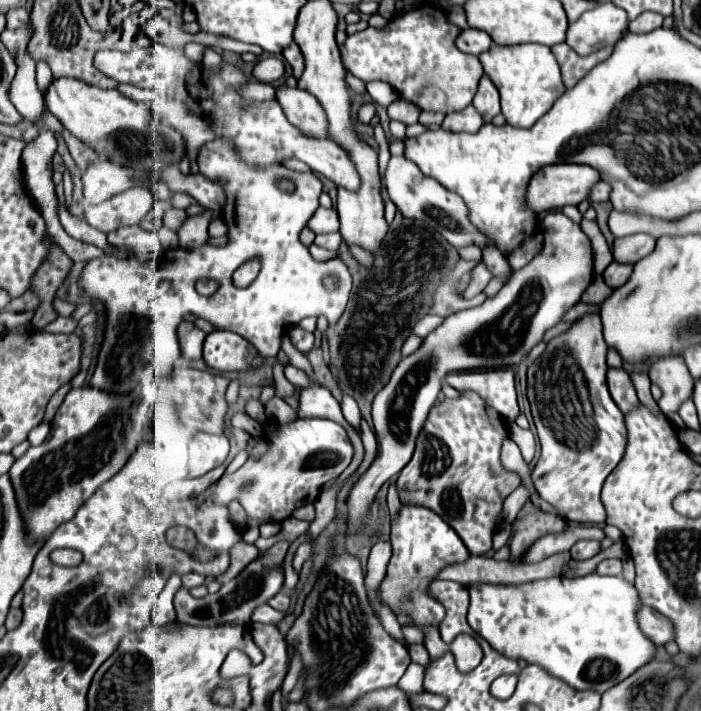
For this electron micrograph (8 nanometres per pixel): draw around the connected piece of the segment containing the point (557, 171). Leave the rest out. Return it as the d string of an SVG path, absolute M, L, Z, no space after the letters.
M552 164L552 166L544 166L542 170L538 170L530 184L528 184L528 206L534 212L546 212L546 210L556 210L556 208L564 208L568 204L578 206L580 202L588 200L588 194L592 190L592 186L602 180L598 170L592 170L592 166L584 166L584 164Z

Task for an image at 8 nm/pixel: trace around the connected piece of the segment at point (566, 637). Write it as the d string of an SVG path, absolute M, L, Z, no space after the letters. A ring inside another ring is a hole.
M596 572L578 578L546 578L534 580L522 586L494 586L494 584L472 584L468 624L482 636L494 650L508 658L522 658L530 664L540 664L546 672L562 678L576 690L604 690L620 684L632 676L640 666L648 664L656 656L656 646L646 638L636 624L636 612L640 612L640 596L634 584L622 576L600 576Z

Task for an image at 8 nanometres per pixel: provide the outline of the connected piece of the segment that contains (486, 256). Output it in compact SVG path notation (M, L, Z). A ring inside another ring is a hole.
M484 246L484 248L482 248L482 260L484 260L486 266L492 270L494 276L502 276L502 274L506 274L506 272L510 270L506 256L500 254L500 250L494 248L494 246Z

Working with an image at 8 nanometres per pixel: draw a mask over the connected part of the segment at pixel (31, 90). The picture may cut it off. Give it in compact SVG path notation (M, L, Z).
M24 56L24 60L18 66L18 72L12 80L12 86L8 90L8 96L12 98L16 110L30 120L38 120L44 112L42 94L36 86L36 74L34 74L34 60L30 56Z

